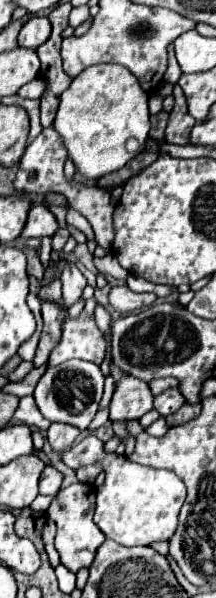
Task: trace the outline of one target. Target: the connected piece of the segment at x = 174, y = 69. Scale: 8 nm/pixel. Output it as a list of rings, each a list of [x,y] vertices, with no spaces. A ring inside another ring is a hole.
[[[171,43],[168,46],[168,66],[164,75],[164,81],[171,84],[176,84],[181,75],[182,72],[174,53],[174,45]]]

